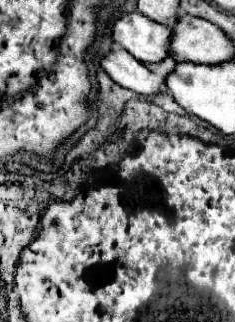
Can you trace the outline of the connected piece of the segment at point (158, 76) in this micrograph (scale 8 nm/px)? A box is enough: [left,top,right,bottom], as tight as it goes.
[103,50,175,96]

